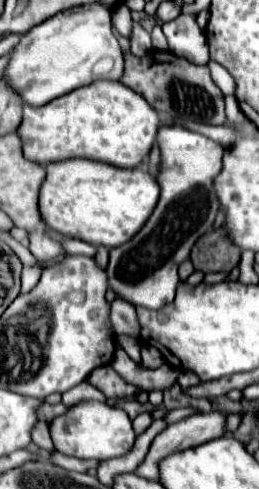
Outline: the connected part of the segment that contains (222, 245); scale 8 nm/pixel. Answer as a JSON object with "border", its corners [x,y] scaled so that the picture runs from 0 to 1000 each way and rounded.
{"border":[[[857,464],[780,481],[734,517],[757,554],[780,558],[888,558],[919,534],[927,513],[873,497],[873,481],[857,481]]]}

